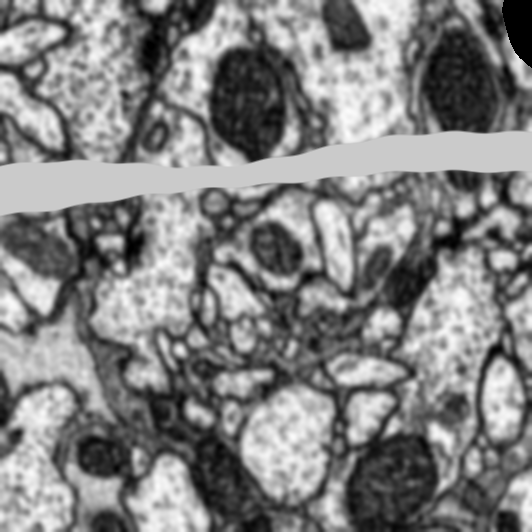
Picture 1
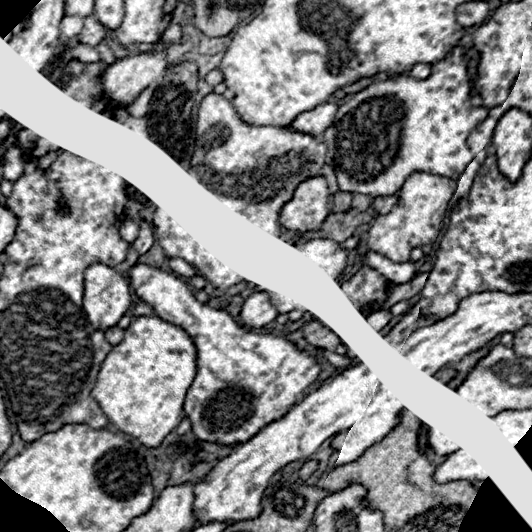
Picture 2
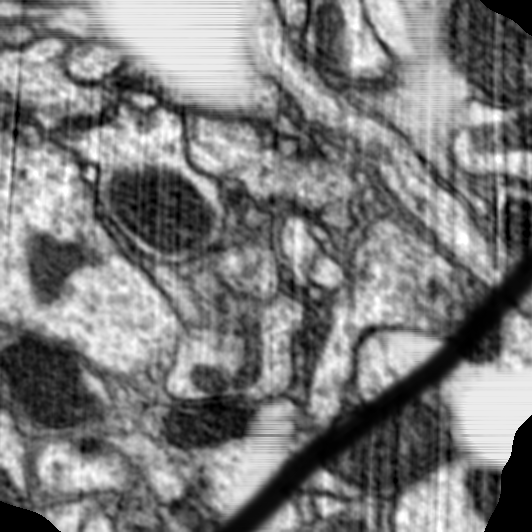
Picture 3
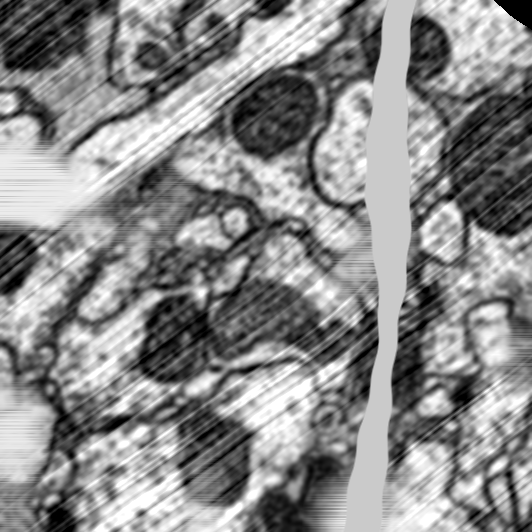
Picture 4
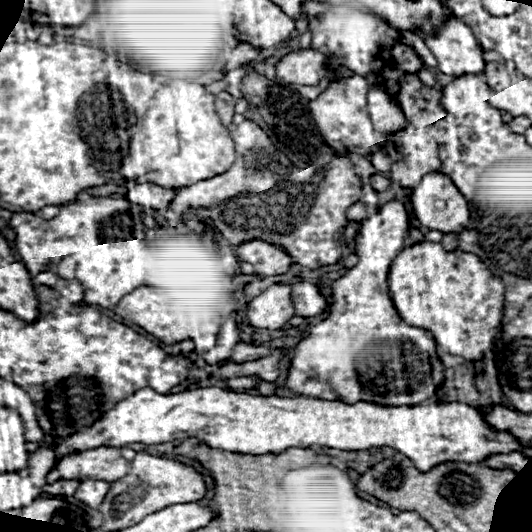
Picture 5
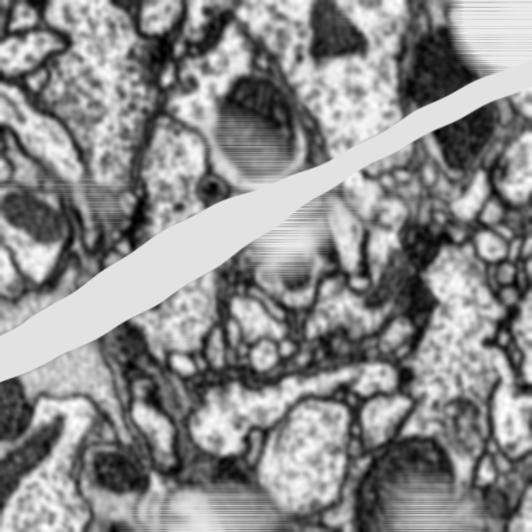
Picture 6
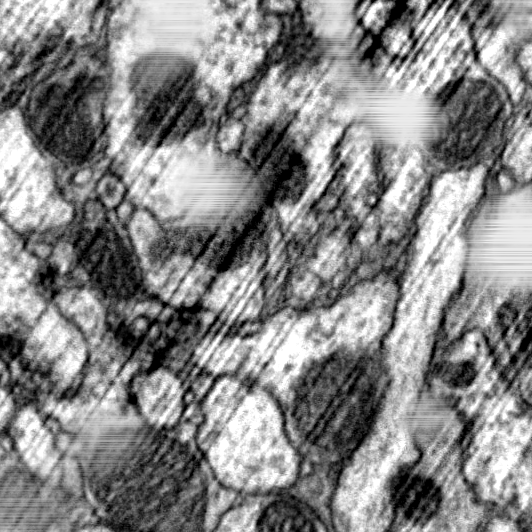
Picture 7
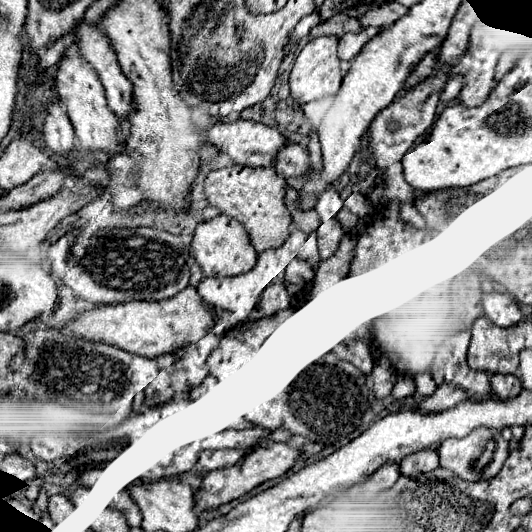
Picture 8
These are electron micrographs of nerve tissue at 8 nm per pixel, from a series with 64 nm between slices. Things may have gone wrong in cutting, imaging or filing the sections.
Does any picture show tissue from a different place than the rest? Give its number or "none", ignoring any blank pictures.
8

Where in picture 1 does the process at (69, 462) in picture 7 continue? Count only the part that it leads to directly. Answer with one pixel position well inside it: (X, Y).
(473, 464)

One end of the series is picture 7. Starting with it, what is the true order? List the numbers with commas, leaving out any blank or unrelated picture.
7, 4, 5, 2, 3, 6, 1

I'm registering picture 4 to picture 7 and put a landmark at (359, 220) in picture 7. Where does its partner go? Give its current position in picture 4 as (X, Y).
(144, 243)

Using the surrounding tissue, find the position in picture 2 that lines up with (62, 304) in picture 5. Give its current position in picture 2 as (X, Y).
(478, 188)

